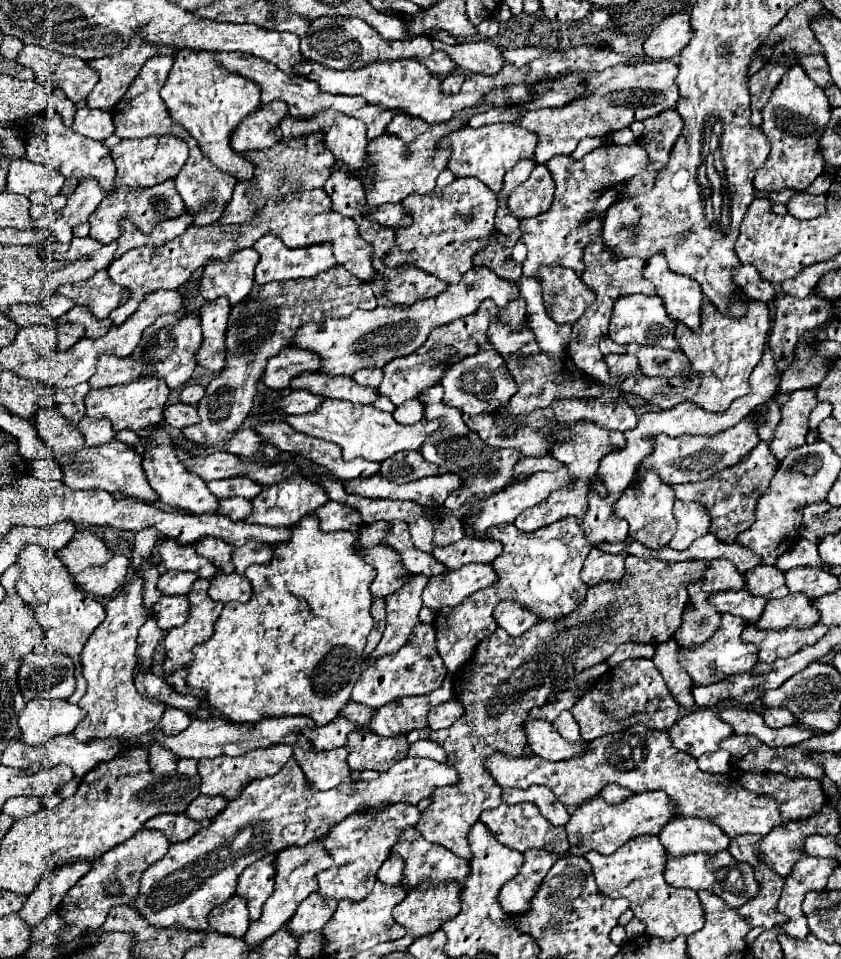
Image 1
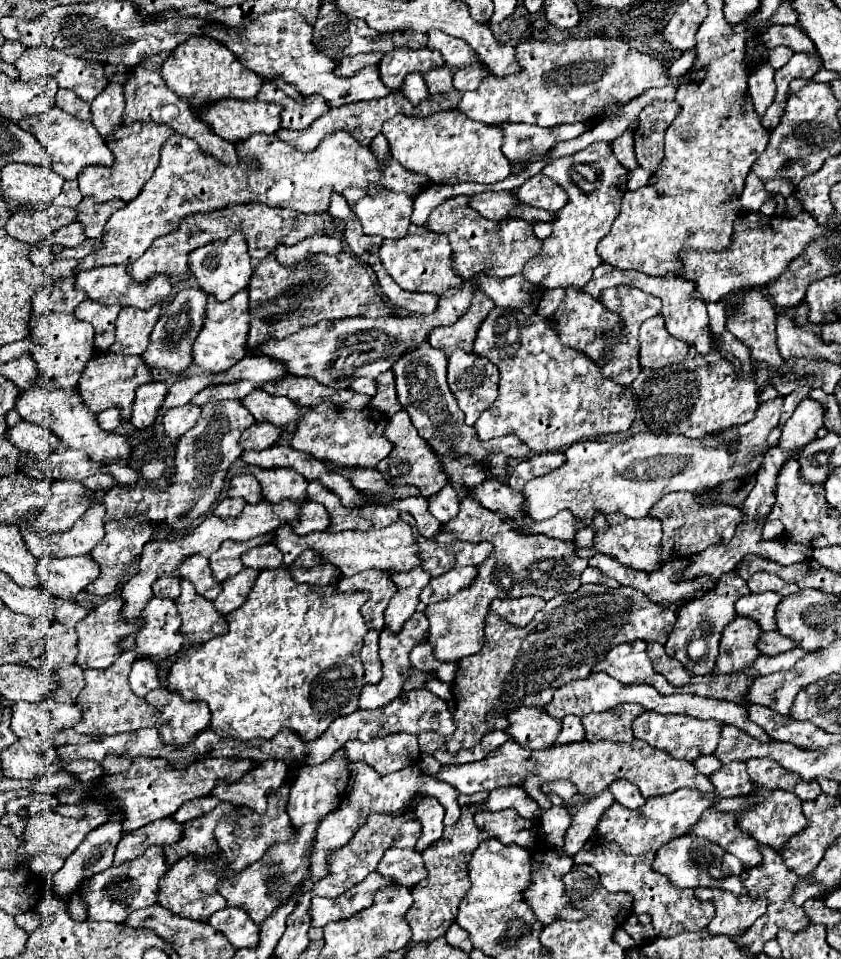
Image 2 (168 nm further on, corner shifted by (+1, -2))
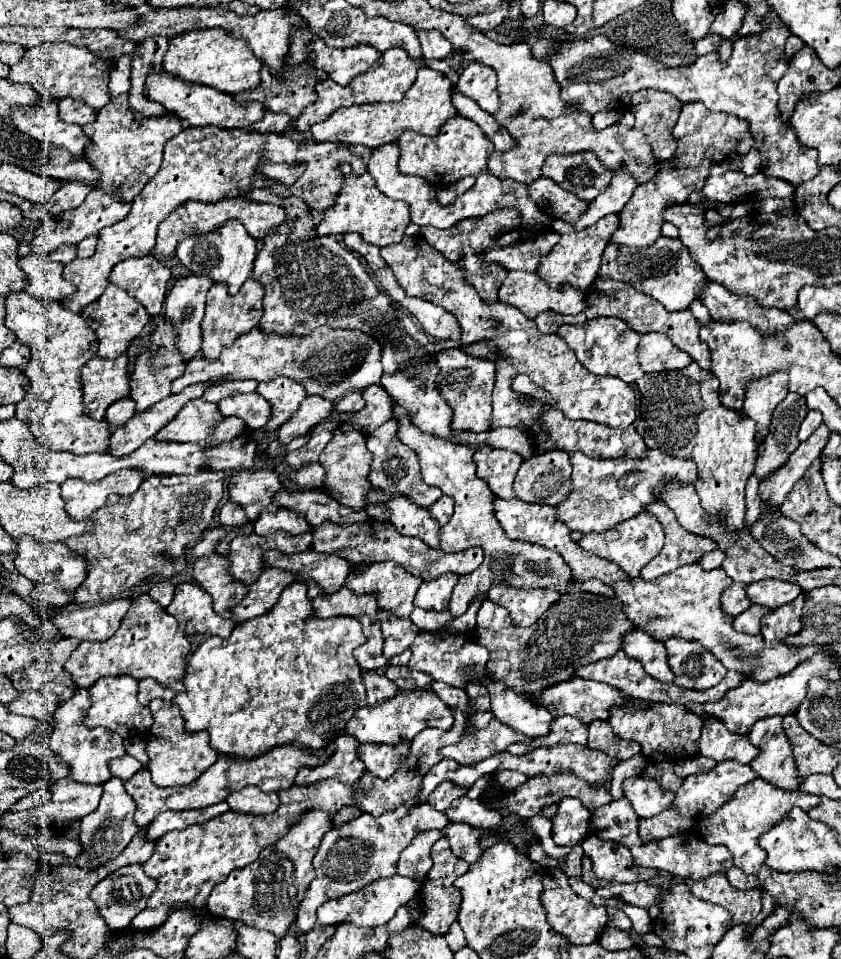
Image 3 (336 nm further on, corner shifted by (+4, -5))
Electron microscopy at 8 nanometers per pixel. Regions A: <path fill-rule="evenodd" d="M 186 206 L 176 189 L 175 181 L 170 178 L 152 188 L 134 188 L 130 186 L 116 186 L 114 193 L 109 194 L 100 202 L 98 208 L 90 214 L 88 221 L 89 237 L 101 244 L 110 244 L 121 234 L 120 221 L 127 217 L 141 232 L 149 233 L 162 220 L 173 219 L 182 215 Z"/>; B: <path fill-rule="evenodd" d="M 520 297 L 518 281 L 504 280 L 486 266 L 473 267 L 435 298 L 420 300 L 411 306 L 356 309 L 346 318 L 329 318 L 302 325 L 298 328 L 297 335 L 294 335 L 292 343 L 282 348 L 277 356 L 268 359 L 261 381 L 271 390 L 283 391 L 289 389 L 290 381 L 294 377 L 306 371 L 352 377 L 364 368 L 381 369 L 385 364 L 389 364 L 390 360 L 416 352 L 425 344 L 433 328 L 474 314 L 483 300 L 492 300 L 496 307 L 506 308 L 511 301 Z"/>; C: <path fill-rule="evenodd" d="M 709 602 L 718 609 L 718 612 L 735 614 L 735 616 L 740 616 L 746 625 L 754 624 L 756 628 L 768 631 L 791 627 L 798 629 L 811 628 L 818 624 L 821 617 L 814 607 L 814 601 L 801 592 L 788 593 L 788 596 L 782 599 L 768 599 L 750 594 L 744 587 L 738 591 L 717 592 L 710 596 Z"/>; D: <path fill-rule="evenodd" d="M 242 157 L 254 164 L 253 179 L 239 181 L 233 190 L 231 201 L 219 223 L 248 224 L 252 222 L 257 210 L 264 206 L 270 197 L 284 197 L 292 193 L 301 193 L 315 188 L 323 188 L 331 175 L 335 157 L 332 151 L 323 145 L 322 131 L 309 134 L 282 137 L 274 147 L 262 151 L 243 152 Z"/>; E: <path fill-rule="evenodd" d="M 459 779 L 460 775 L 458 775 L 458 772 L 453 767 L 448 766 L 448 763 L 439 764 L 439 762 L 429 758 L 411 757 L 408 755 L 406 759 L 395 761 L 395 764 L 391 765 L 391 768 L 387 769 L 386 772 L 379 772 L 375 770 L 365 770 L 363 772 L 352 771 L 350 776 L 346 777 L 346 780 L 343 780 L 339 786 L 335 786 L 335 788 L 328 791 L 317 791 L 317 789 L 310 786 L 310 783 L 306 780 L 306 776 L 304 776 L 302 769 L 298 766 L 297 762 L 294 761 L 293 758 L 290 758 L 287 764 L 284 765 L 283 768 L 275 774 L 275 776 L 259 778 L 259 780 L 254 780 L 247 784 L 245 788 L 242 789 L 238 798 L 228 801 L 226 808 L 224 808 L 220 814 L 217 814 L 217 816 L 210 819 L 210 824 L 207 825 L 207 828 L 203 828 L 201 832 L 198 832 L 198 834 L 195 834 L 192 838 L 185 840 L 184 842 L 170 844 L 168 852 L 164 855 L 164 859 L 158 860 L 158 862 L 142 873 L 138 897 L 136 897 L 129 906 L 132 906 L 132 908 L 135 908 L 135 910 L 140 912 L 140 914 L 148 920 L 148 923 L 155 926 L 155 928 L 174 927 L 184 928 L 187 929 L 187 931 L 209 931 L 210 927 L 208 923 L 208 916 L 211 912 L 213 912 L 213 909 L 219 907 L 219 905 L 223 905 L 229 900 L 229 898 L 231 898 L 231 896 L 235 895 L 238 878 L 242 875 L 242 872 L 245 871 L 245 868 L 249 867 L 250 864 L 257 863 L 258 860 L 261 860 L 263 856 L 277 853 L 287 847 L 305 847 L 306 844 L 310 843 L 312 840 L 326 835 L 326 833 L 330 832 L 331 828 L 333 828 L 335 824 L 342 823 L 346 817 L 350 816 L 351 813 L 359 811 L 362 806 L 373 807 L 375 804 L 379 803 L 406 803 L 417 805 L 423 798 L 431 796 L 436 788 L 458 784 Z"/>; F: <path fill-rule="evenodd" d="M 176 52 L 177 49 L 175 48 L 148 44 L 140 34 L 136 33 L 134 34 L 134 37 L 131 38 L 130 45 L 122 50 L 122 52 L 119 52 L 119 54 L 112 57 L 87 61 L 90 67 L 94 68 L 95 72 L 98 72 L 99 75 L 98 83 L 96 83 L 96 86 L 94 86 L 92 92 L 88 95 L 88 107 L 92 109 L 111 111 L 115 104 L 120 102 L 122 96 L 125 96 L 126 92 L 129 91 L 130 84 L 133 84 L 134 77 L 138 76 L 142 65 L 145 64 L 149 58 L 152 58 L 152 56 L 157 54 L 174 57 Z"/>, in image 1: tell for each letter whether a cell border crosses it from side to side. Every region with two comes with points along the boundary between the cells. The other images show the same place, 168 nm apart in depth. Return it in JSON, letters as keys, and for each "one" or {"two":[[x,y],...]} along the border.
{"A":"one","B":{"two":[[289,346],[312,351],[320,359],[320,370]]},"C":{"two":[[769,599],[765,603],[761,615],[755,621],[755,625]]},"D":"one","E":"one","F":"one"}

